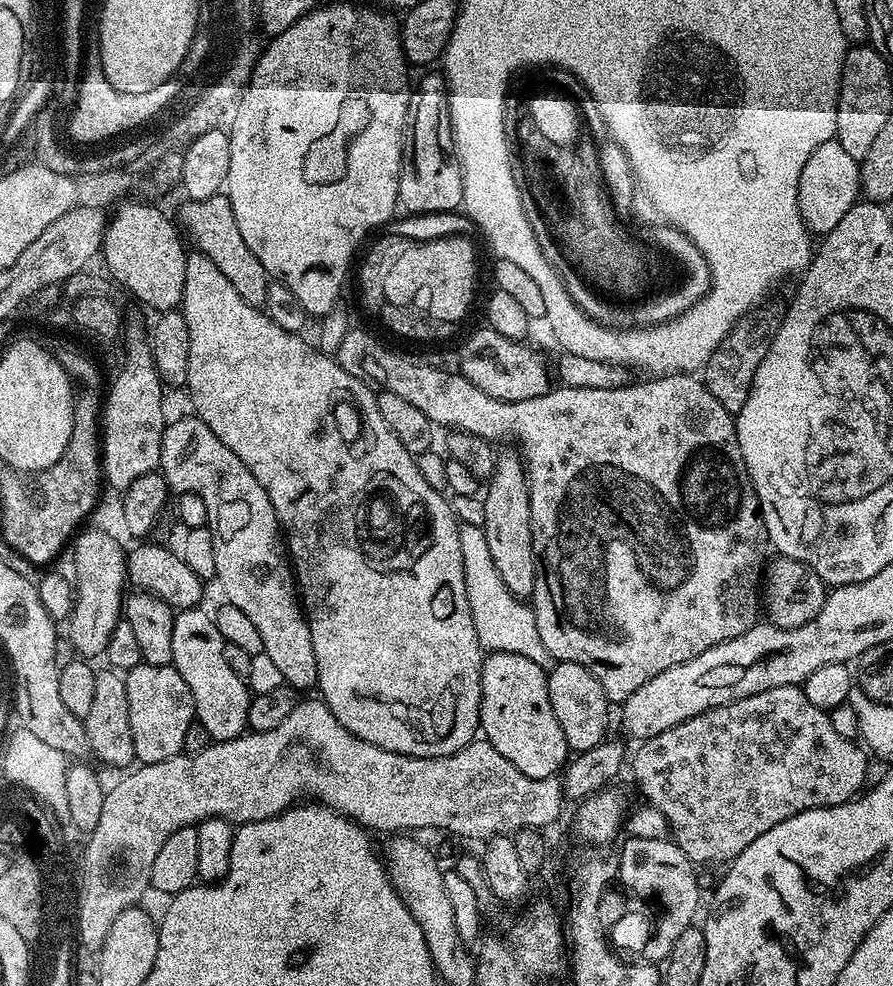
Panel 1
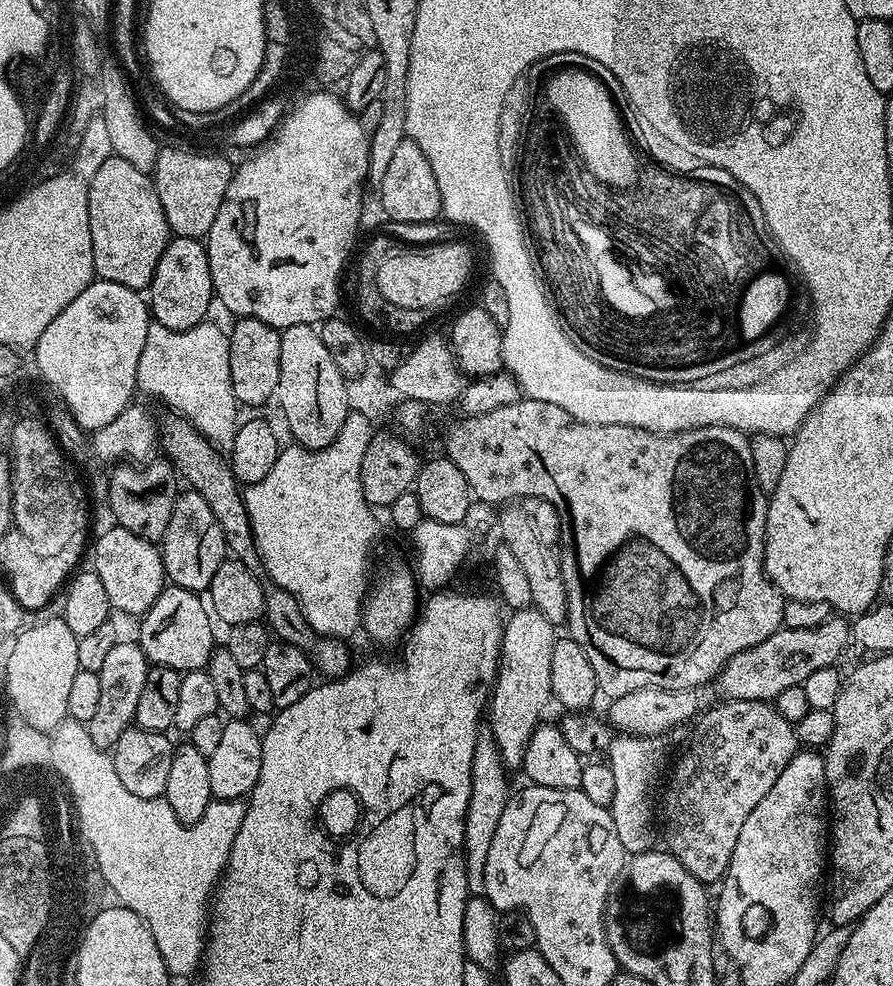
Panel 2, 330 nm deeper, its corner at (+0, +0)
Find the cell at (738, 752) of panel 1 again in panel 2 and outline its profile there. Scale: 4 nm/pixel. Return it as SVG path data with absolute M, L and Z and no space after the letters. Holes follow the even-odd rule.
M724 700L717 708L706 712L695 721L696 729L672 768L672 777L668 780L660 808L664 811L667 851L676 855L691 876L701 880L705 886L712 886L712 883L723 881L738 834L742 834L742 825L746 818L750 818L754 806L770 794L770 786L774 786L778 774L782 774L784 767L795 758L798 741L794 725L786 722L775 706L763 700Z

